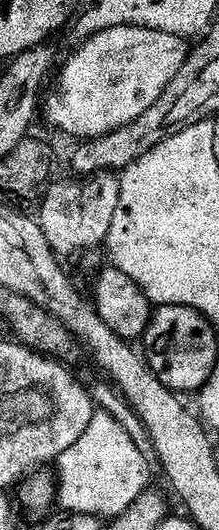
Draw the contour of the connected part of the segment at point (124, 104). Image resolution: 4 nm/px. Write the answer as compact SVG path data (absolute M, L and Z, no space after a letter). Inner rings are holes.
M127 26L125 28L104 29L102 32L96 33L78 48L79 52L67 62L62 68L62 77L58 80L58 93L50 100L50 120L62 132L67 132L70 136L75 136L75 141L85 142L87 140L95 140L97 136L107 136L109 132L114 132L117 128L128 126L132 122L136 122L136 118L140 118L140 114L144 114L144 110L148 110L160 98L160 94L164 94L166 87L172 82L172 78L176 78L176 74L184 66L185 62L192 53L191 45L183 37L172 36L167 32L157 32L151 28L135 28Z

